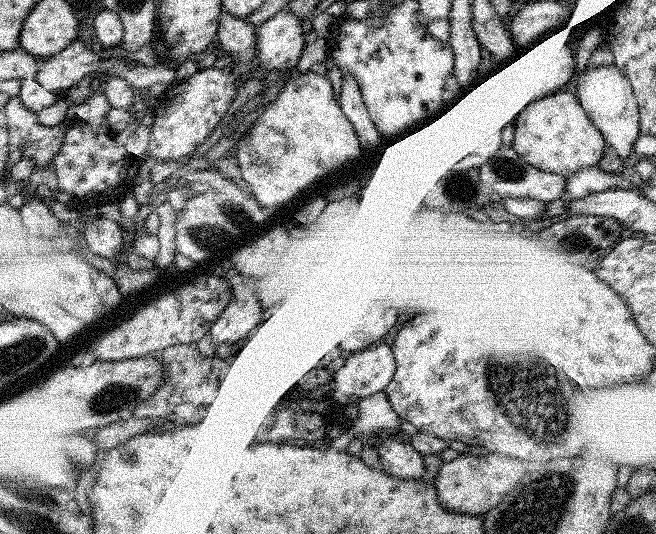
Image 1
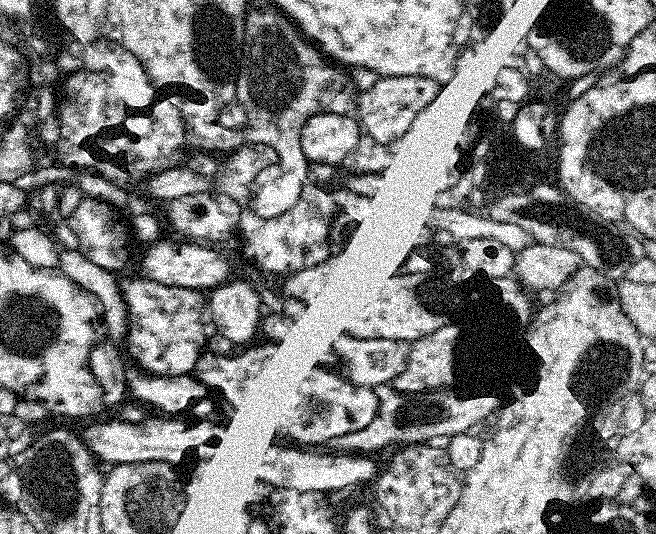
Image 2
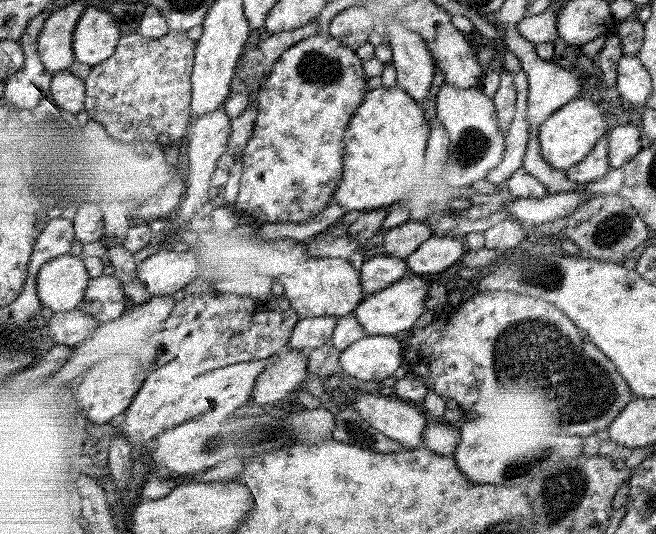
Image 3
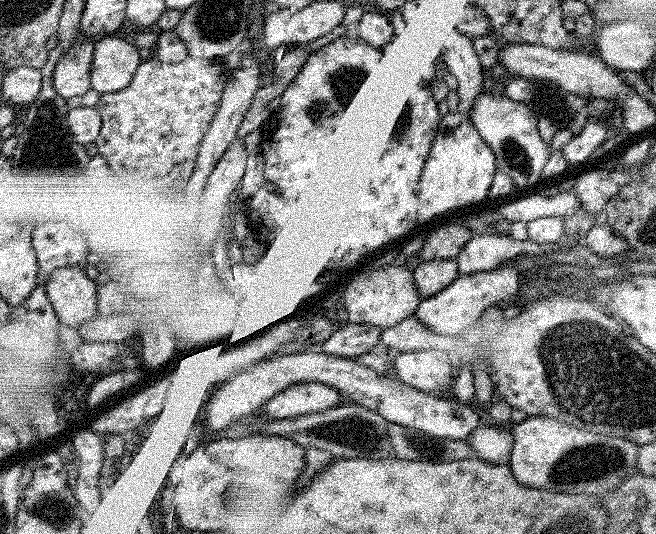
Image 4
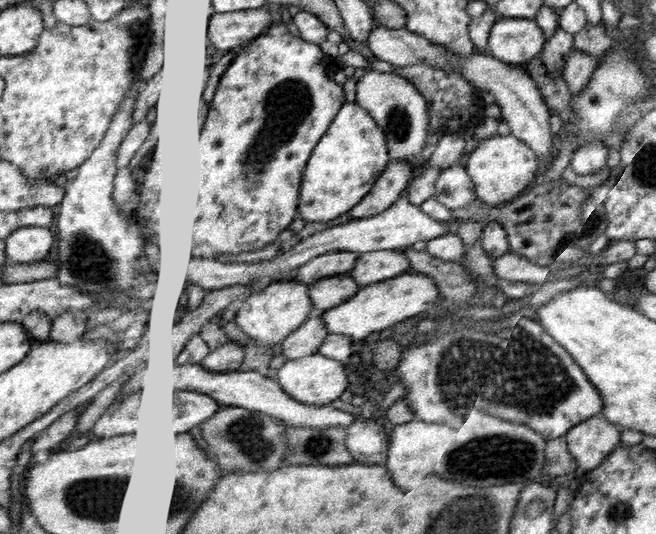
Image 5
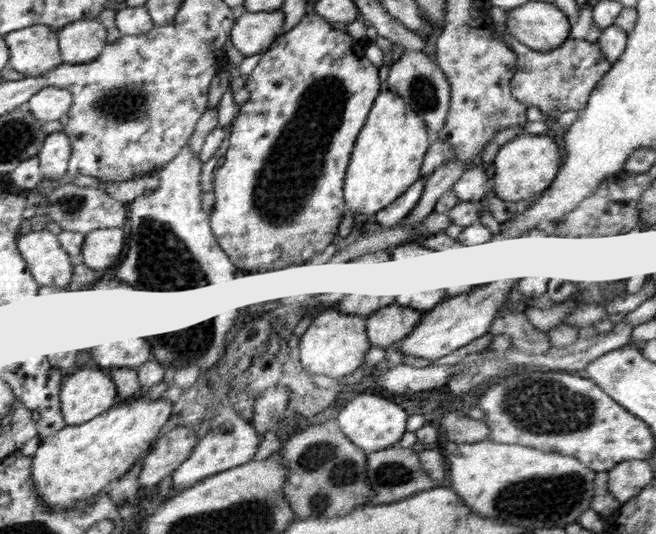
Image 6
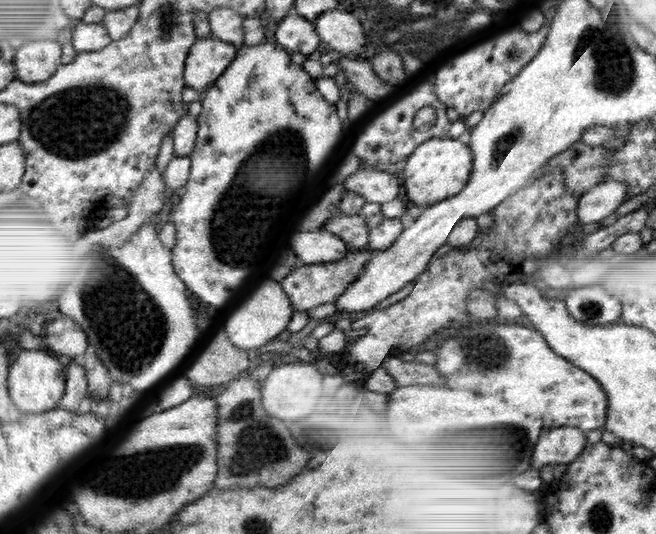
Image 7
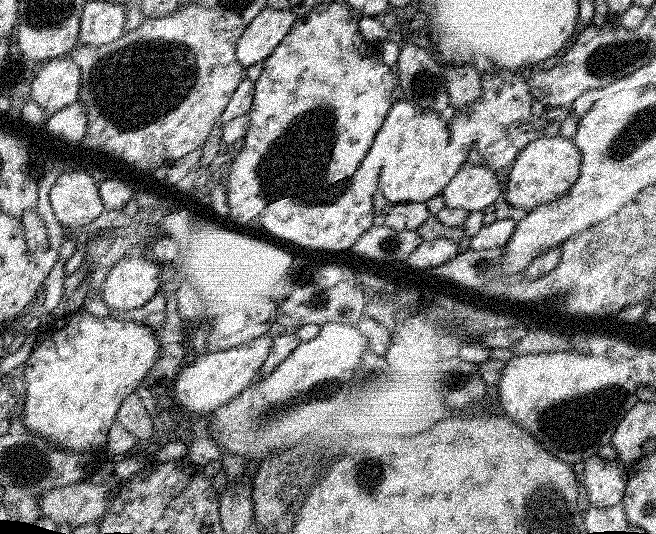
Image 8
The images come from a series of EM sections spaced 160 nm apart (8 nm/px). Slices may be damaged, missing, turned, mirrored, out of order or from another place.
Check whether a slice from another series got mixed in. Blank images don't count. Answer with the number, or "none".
2

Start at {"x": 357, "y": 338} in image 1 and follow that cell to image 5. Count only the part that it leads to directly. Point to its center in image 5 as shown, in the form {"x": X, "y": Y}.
{"x": 381, "y": 306}

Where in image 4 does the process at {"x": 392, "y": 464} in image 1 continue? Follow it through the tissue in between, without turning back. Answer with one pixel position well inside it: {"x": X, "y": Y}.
{"x": 237, "y": 400}

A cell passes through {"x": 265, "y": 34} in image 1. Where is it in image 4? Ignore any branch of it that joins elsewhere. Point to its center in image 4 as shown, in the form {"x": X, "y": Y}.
{"x": 376, "y": 29}

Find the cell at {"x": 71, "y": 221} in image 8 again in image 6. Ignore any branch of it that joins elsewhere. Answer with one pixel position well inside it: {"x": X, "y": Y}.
{"x": 49, "y": 259}

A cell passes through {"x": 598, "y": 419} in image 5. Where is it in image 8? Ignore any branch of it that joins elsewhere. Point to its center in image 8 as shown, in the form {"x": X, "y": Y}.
{"x": 643, "y": 423}

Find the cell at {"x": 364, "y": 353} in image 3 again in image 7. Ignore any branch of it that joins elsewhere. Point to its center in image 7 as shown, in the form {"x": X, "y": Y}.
{"x": 292, "y": 392}

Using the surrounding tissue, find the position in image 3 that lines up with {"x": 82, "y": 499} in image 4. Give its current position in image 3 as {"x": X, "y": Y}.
{"x": 103, "y": 530}

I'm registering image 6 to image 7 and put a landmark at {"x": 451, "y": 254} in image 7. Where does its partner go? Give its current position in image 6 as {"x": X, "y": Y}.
{"x": 521, "y": 318}

